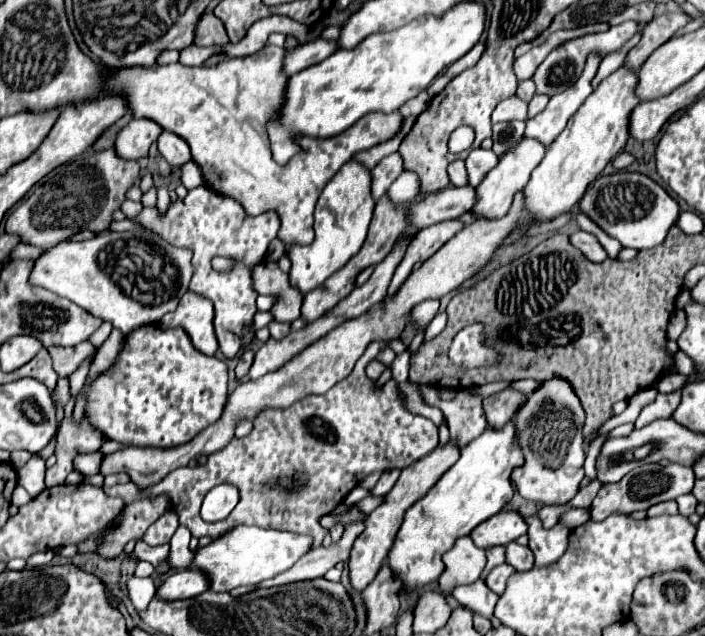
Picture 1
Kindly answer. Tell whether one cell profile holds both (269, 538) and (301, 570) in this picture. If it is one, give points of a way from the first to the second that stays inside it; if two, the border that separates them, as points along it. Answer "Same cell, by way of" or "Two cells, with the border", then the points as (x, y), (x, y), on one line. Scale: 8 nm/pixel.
Two cells, with the border (259, 585), (267, 579), (272, 579), (288, 571), (312, 548)

